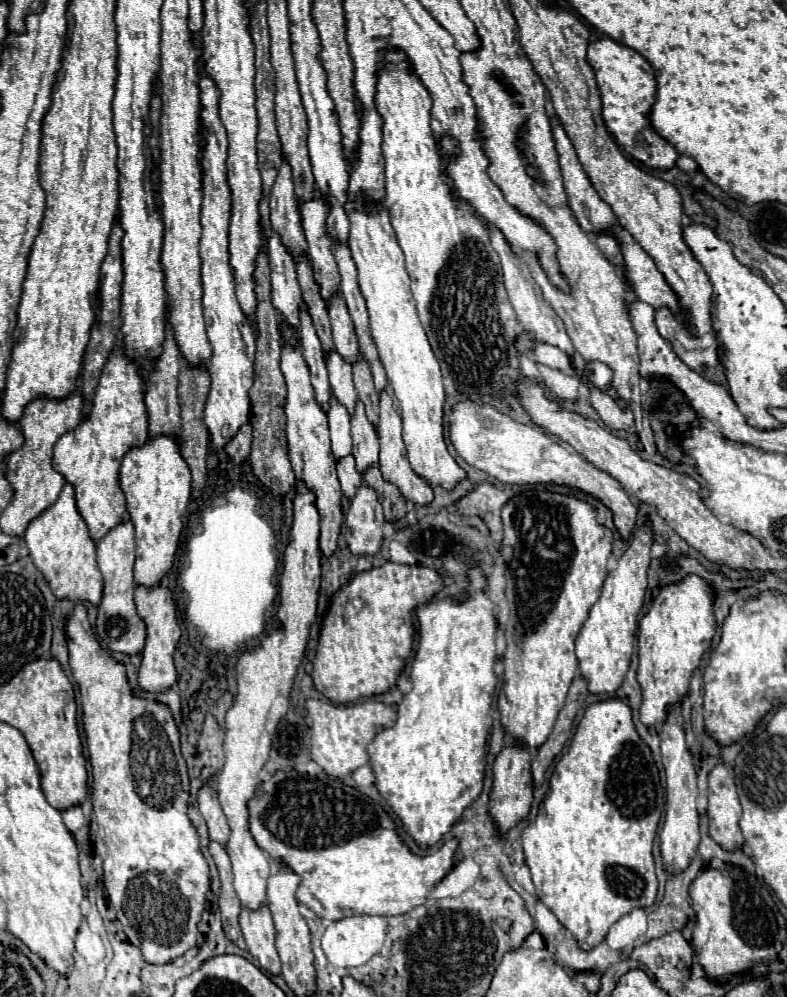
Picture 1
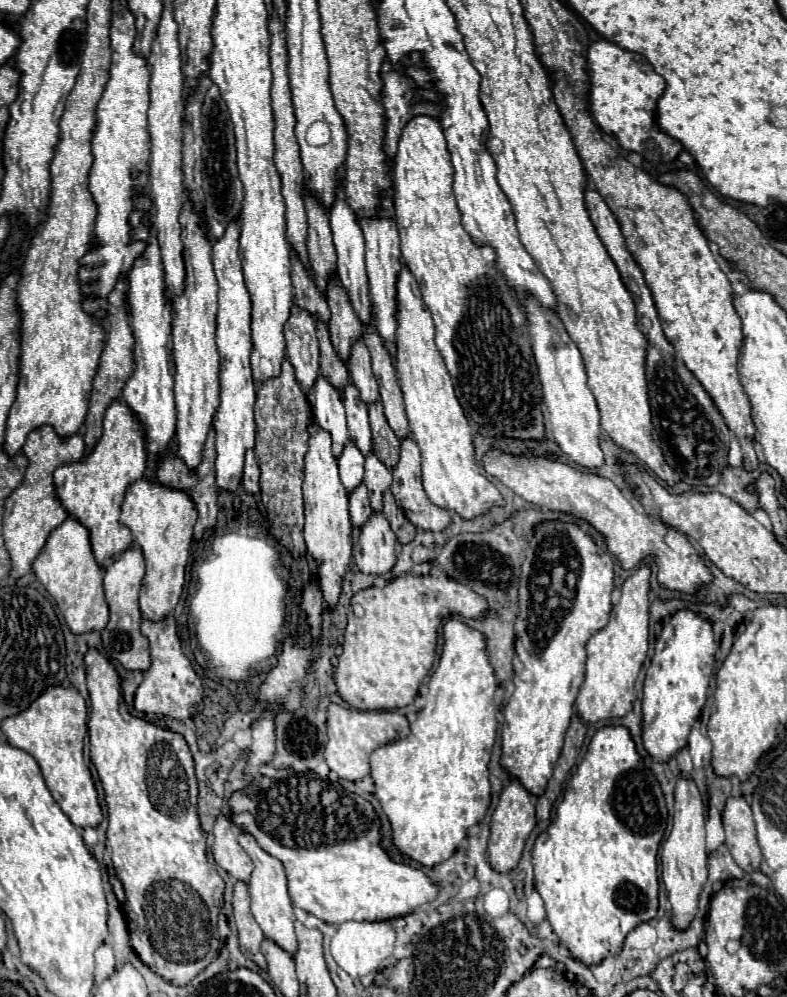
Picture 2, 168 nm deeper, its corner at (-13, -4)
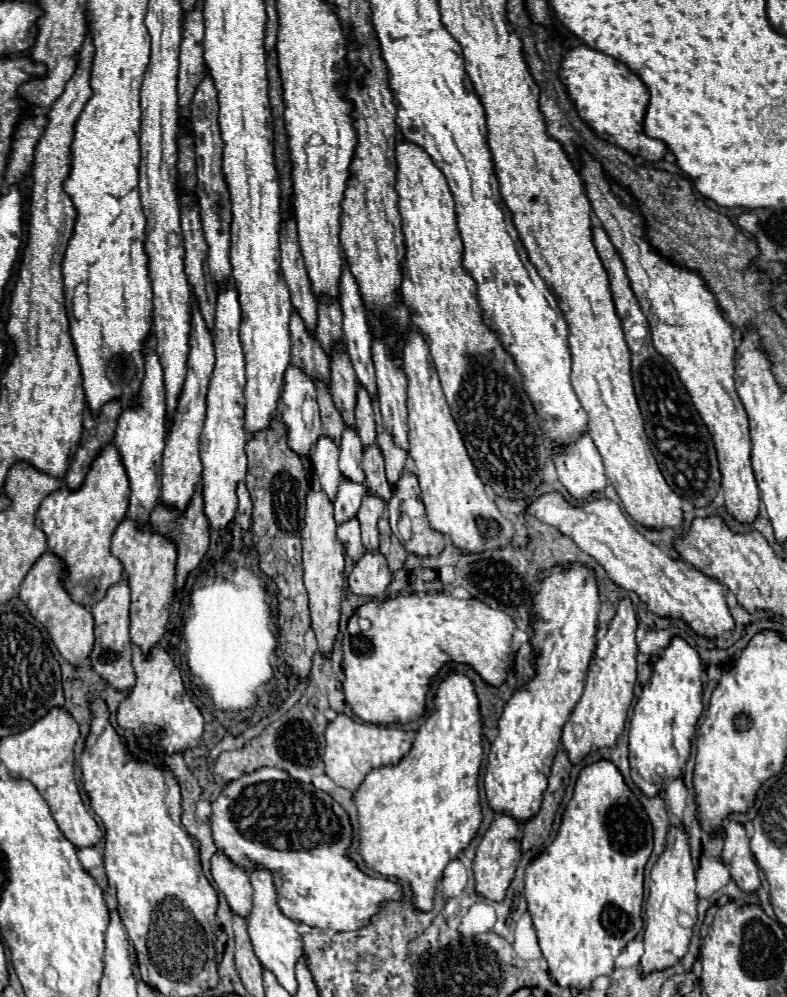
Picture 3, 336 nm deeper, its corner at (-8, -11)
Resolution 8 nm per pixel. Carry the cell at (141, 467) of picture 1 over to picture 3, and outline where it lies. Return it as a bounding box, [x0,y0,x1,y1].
[111,518,177,656]

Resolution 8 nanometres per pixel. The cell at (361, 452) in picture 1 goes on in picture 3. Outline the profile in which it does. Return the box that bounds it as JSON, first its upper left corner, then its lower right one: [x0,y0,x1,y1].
[357,494,387,554]

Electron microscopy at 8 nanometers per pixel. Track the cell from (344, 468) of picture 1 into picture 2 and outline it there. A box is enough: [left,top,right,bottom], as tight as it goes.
[350,483,370,527]

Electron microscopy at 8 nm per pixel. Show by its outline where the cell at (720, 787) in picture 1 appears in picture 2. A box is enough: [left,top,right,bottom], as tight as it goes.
[722,797,762,873]

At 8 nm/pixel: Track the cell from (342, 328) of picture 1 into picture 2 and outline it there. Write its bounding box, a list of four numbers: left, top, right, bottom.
[348,339,378,403]

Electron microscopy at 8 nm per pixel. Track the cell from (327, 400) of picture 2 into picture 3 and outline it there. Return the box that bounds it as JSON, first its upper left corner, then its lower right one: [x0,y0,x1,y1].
[309,436,341,502]

